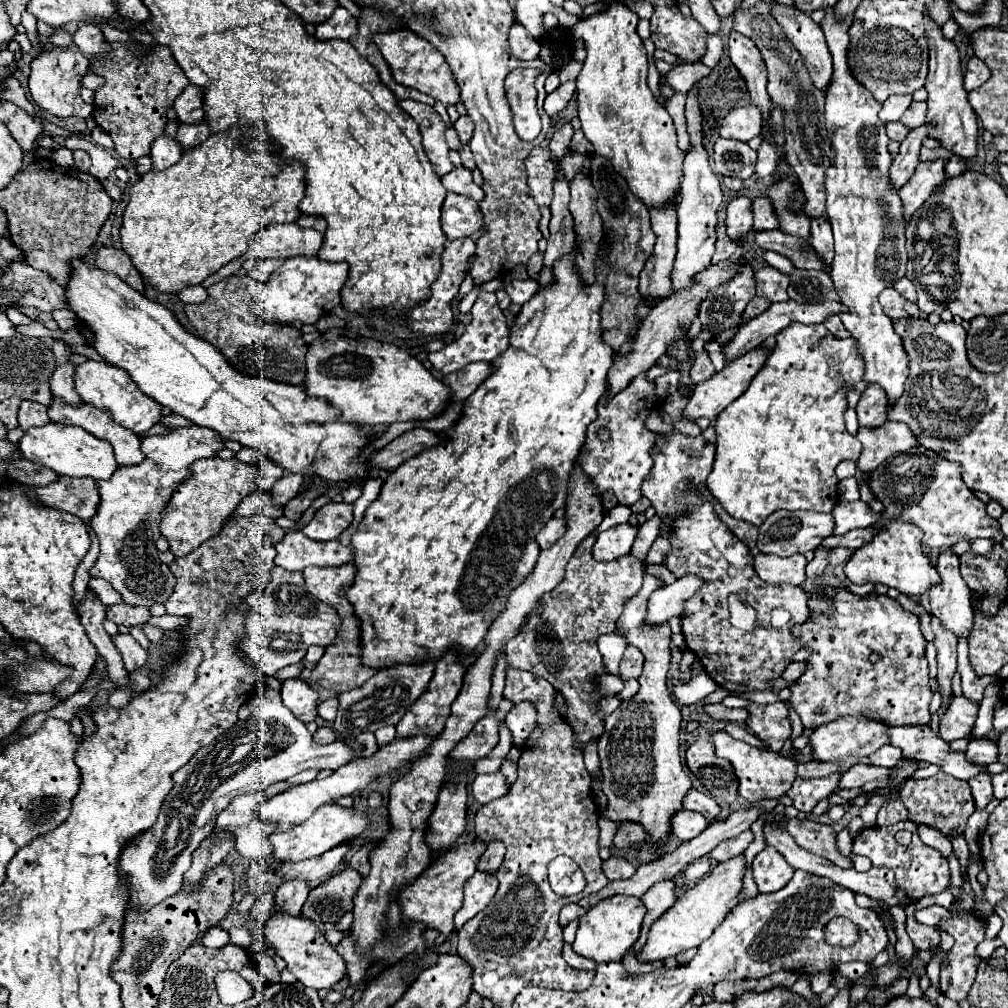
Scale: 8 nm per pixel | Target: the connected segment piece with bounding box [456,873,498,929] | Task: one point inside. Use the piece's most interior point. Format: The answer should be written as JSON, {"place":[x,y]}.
{"place":[478,892]}

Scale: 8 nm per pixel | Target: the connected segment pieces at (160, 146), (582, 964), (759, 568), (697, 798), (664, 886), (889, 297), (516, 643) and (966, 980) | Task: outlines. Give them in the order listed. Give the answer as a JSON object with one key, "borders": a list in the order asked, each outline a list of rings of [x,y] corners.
{"borders":[[[[160,135],[154,143],[152,143],[152,153],[150,153],[150,159],[154,163],[154,169],[162,171],[170,165],[174,165],[178,159],[182,157],[182,147],[180,147],[180,141],[170,137],[170,135]]],[[[570,943],[564,945],[564,959],[566,959],[566,963],[572,965],[574,969],[596,969],[596,963],[580,957],[578,953],[574,953],[574,949],[572,949]]],[[[758,553],[754,557],[754,569],[758,577],[772,585],[780,585],[780,583],[802,585],[806,581],[804,575],[806,563],[808,561],[804,555],[792,555],[788,559],[780,559],[780,557],[768,557],[764,553]]],[[[690,789],[688,795],[684,797],[684,809],[698,811],[698,813],[702,813],[708,821],[716,819],[716,815],[720,813],[720,805],[716,803],[716,799],[708,797],[706,793],[700,793],[700,791],[696,791],[696,789]]],[[[660,881],[660,883],[654,883],[642,897],[640,901],[646,905],[648,913],[644,917],[644,923],[642,923],[642,933],[634,945],[634,949],[638,951],[644,943],[646,943],[646,935],[648,935],[648,929],[650,925],[664,913],[668,911],[674,903],[676,903],[676,895],[674,895],[674,883],[672,881]]],[[[884,289],[878,299],[880,299],[880,305],[882,305],[884,313],[886,313],[892,321],[894,321],[894,319],[900,319],[900,317],[910,317],[906,299],[900,297],[900,293],[896,293],[896,289]]],[[[590,535],[576,547],[566,565],[564,581],[542,597],[542,605],[528,615],[518,637],[514,637],[506,647],[508,667],[542,675],[554,685],[554,689],[562,691],[568,703],[568,723],[572,725],[576,741],[582,749],[586,741],[604,733],[604,715],[596,709],[600,695],[592,693],[592,677],[596,673],[604,673],[596,639],[598,635],[612,633],[616,629],[616,621],[624,611],[628,597],[634,597],[640,591],[644,579],[642,561],[632,555],[618,557],[608,563],[594,561],[594,541],[596,537]]],[[[958,913],[956,917],[948,919],[948,921],[942,921],[938,925],[940,929],[948,931],[952,937],[954,937],[954,947],[948,951],[948,957],[946,957],[946,963],[942,965],[942,977],[940,977],[940,989],[942,989],[942,995],[946,995],[948,999],[954,999],[954,1001],[960,1001],[968,995],[972,983],[974,983],[974,977],[976,977],[976,967],[980,963],[980,959],[976,957],[976,945],[984,939],[984,931],[986,931],[986,921],[978,915],[970,915],[970,913]]]]}

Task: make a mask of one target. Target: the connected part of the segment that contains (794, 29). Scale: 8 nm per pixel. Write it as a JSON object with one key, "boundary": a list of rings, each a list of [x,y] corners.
{"boundary":[[[782,5],[774,7],[774,17],[782,25],[792,45],[800,51],[812,83],[820,87],[820,91],[828,89],[828,81],[832,81],[832,57],[820,25],[814,23],[808,13]]]}

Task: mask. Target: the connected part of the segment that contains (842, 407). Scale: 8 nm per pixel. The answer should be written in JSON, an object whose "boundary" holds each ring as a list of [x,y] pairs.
{"boundary":[[[790,325],[788,329],[782,329],[776,335],[776,347],[772,349],[772,353],[768,355],[764,367],[756,373],[756,377],[752,379],[748,391],[740,397],[740,401],[730,403],[716,421],[716,459],[714,459],[714,469],[706,479],[706,485],[710,489],[710,493],[722,503],[722,507],[736,519],[748,521],[752,525],[760,525],[764,523],[764,519],[778,511],[778,509],[808,509],[808,511],[822,511],[822,513],[830,513],[832,507],[838,503],[838,479],[834,475],[834,469],[838,467],[838,463],[852,459],[856,461],[860,457],[860,441],[854,439],[854,435],[850,435],[846,431],[844,425],[844,413],[848,409],[848,389],[852,385],[856,385],[856,381],[860,381],[860,377],[864,377],[864,361],[860,361],[860,353],[856,353],[856,341],[850,339],[838,339],[836,335],[832,335],[824,325]]]}

